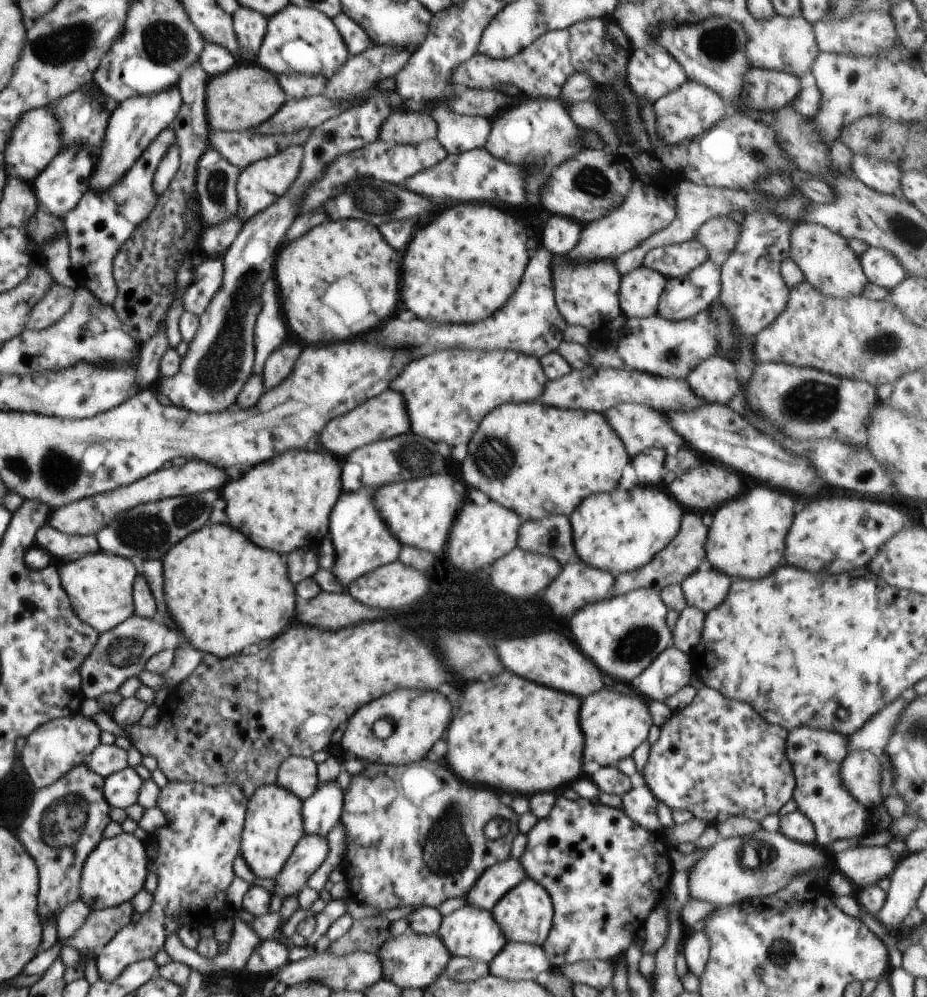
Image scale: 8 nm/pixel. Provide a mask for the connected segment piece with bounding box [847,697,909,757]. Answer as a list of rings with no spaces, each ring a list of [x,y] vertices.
[[[901,697],[888,703],[879,713],[876,713],[860,730],[847,738],[847,752],[870,751],[880,757],[887,740],[893,733],[893,726],[899,721],[905,709],[906,702]]]

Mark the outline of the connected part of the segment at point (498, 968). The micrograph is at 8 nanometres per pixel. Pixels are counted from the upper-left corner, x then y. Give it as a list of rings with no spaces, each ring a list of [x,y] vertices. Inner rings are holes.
[[[508,941],[489,962],[489,971],[511,981],[542,981],[551,966],[542,947]]]

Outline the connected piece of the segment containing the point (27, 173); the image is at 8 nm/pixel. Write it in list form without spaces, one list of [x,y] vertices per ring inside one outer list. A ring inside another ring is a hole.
[[[38,108],[24,113],[13,126],[6,148],[6,174],[21,178],[30,184],[52,162],[52,159],[62,150],[61,126],[57,118],[48,108]]]

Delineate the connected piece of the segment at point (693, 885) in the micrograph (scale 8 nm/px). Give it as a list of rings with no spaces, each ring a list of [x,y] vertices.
[[[760,828],[750,836],[738,835],[728,839],[720,836],[710,848],[703,852],[702,857],[696,861],[687,874],[689,896],[694,900],[707,902],[718,908],[726,908],[740,901],[773,895],[790,885],[790,882],[804,877],[803,874],[810,869],[821,867],[824,864],[826,864],[825,857],[817,845],[812,846],[796,842],[794,839],[784,836],[779,830],[772,832]]]

